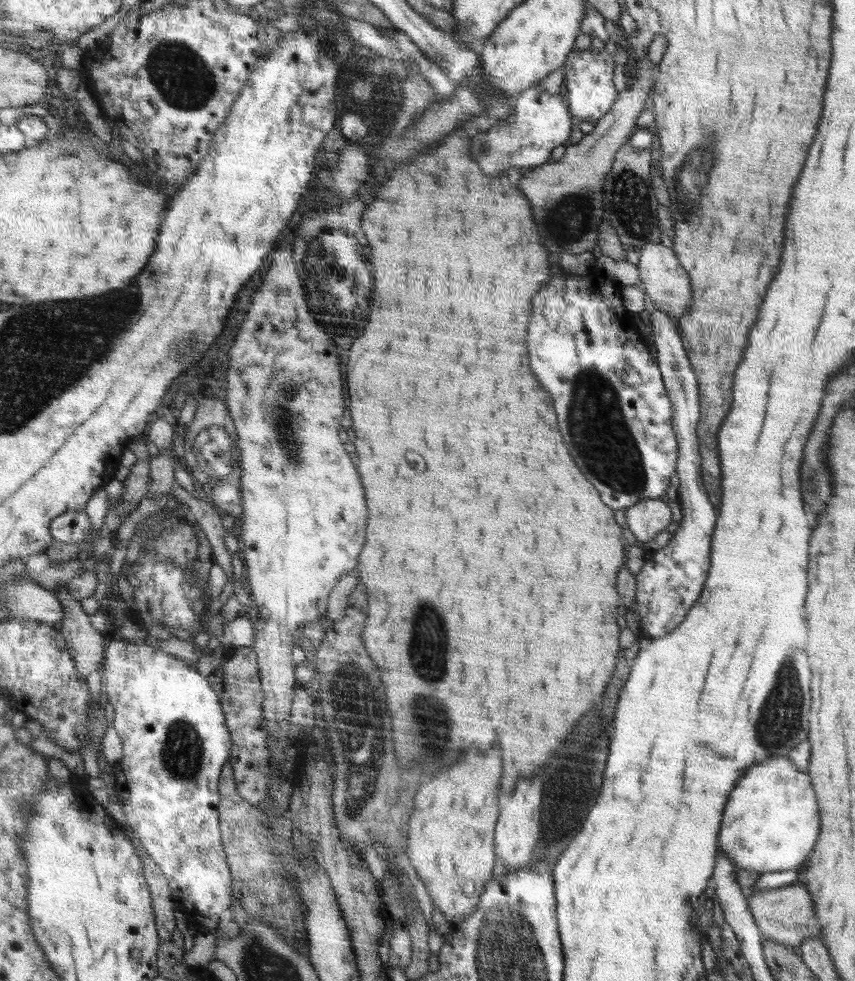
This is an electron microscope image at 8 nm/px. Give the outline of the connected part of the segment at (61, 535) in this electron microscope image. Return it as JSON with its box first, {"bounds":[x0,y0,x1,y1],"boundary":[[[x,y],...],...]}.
{"bounds":[53,510,93,543],"boundary":[[[70,510],[53,520],[53,537],[66,543],[80,543],[88,533],[93,534],[93,522],[87,510]]]}

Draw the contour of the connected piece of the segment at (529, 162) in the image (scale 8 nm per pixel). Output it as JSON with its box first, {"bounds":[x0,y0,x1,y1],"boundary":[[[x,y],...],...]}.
{"bounds":[474,86,572,176],"boundary":[[[532,86],[518,94],[515,102],[514,117],[492,123],[486,133],[477,133],[474,140],[474,158],[482,162],[482,170],[486,174],[496,176],[500,172],[521,176],[522,172],[535,169],[546,164],[552,156],[554,148],[564,144],[572,132],[572,118],[568,106],[564,102],[564,94],[550,94],[538,87]]]}

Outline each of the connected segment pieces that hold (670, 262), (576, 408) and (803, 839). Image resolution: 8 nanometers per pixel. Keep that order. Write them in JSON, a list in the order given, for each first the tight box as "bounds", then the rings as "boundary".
[{"bounds":[639,244,693,318],"boundary":[[[646,244],[640,251],[639,283],[644,287],[645,293],[650,296],[653,306],[670,317],[681,318],[689,313],[691,302],[693,302],[693,287],[688,280],[686,270],[678,264],[678,258],[672,250],[658,244]]]},{"bounds":[530,276,679,510],"boundary":[[[556,276],[554,282],[550,282],[550,286],[546,286],[538,298],[534,298],[534,322],[530,322],[530,358],[534,358],[534,370],[538,370],[542,386],[554,394],[554,408],[558,418],[562,418],[562,436],[570,456],[586,480],[600,492],[600,498],[606,498],[606,506],[625,510],[642,500],[660,499],[666,492],[670,478],[677,470],[679,440],[676,432],[672,432],[673,403],[666,396],[659,364],[652,358],[650,350],[638,340],[638,336],[632,336],[632,313],[628,314],[627,308],[622,306],[620,285],[614,284],[616,296],[610,296],[610,281],[592,280],[592,276]]]},{"bounds":[718,757,820,873],"boundary":[[[789,757],[769,758],[750,767],[744,778],[738,781],[738,786],[734,787],[734,798],[730,798],[730,806],[725,809],[726,822],[722,822],[722,838],[718,838],[718,842],[721,842],[723,855],[741,869],[762,873],[801,869],[798,864],[808,858],[814,842],[818,840],[820,820],[814,788],[808,774],[798,772]]]}]

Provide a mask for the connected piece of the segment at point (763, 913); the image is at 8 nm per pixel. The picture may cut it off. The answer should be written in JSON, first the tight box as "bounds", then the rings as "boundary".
{"bounds":[746,884,821,946],"boundary":[[[792,884],[780,888],[761,888],[746,892],[749,901],[749,909],[761,930],[764,941],[774,941],[781,945],[790,944],[799,946],[802,940],[807,938],[821,938],[821,924],[815,915],[814,900],[806,885]]]}

